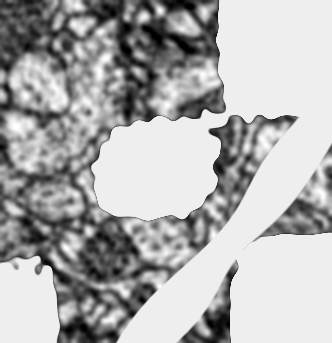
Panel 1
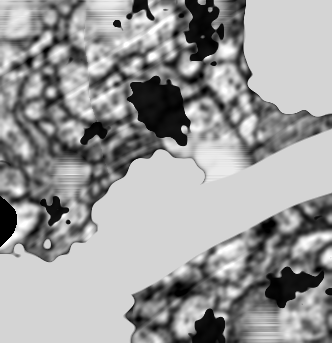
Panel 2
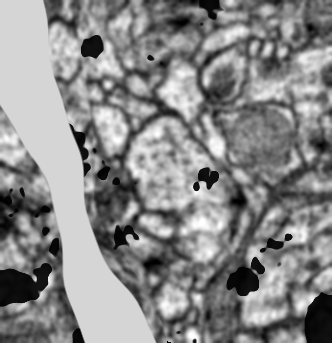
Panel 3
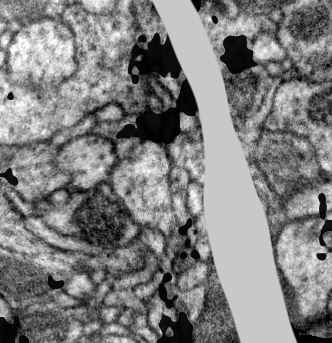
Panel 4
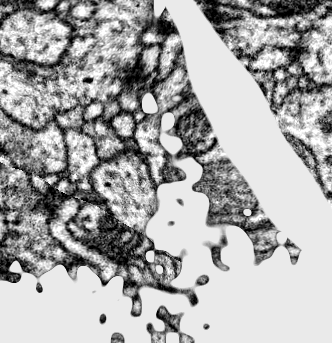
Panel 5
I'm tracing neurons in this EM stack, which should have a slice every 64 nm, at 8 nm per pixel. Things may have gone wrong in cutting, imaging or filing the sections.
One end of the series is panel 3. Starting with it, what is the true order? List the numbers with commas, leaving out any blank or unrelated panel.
3, 2, 5, 1, 4

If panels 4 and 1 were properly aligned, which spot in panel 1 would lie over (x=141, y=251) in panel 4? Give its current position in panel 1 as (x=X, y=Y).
(x=138, y=285)

